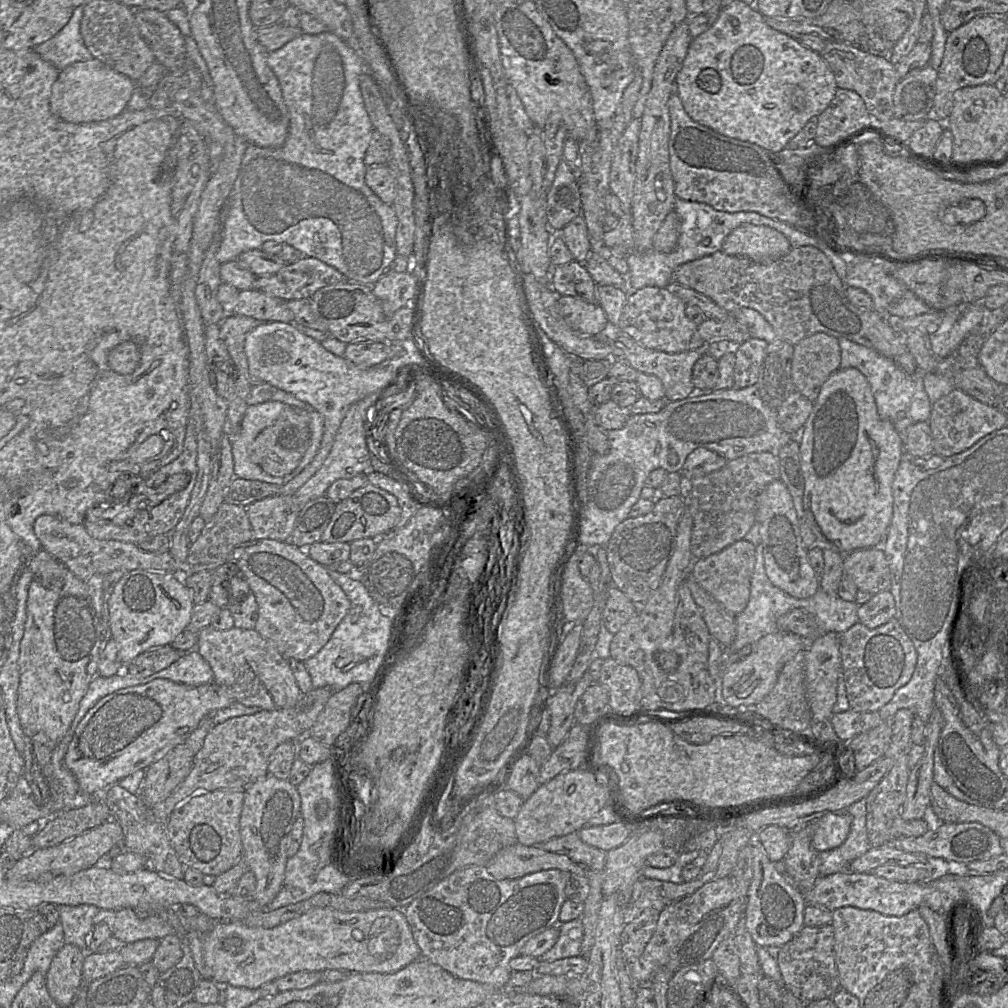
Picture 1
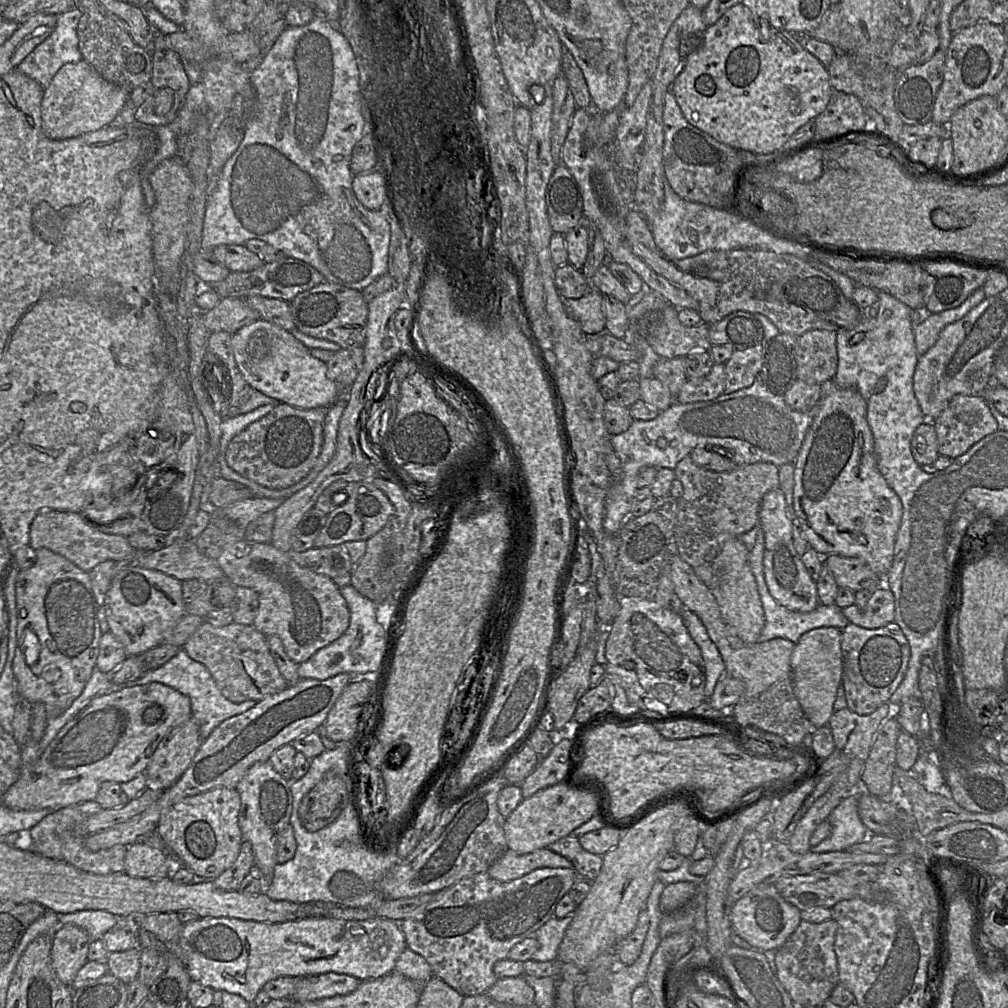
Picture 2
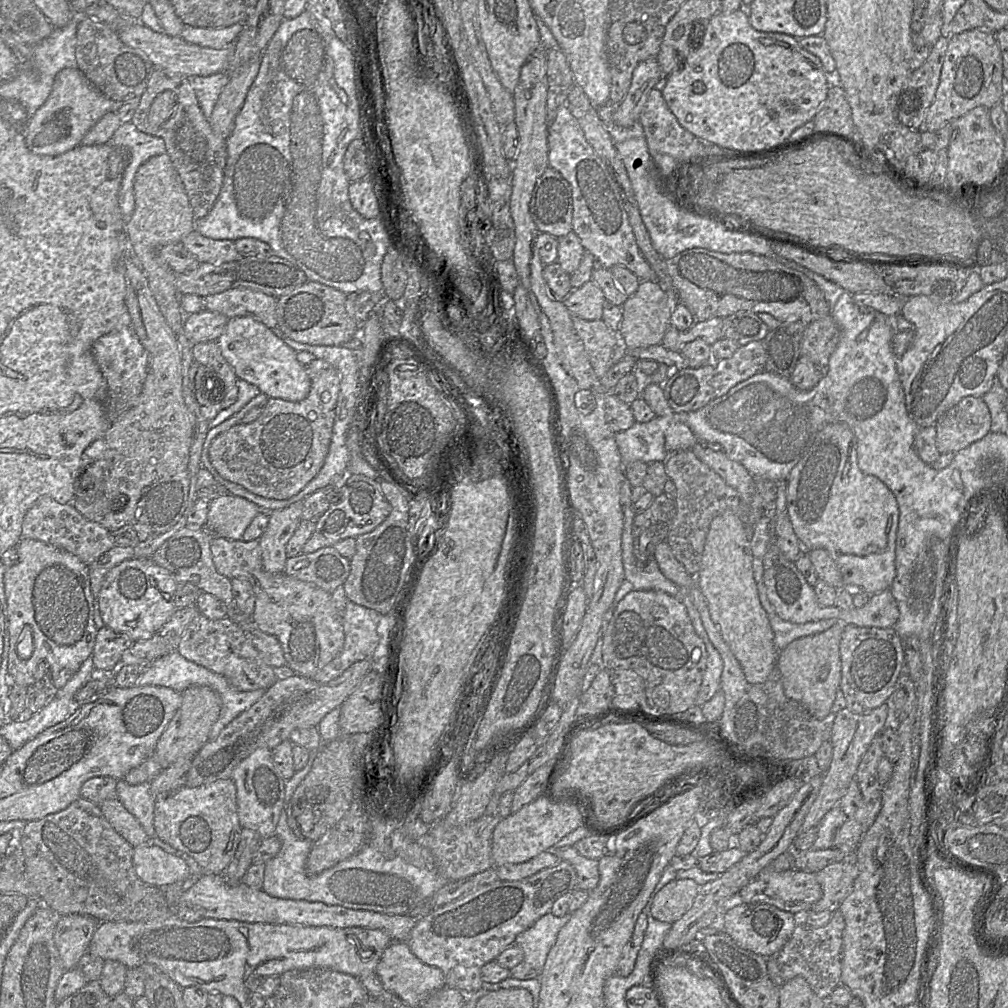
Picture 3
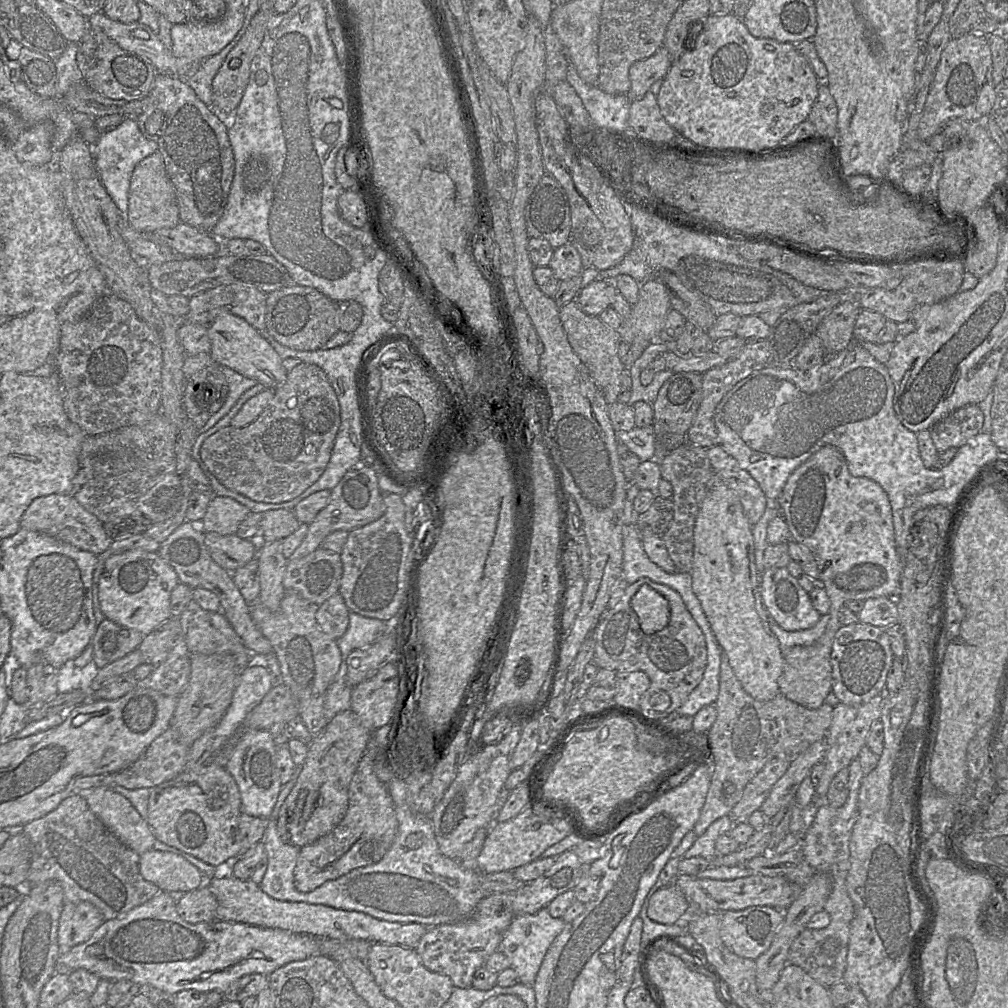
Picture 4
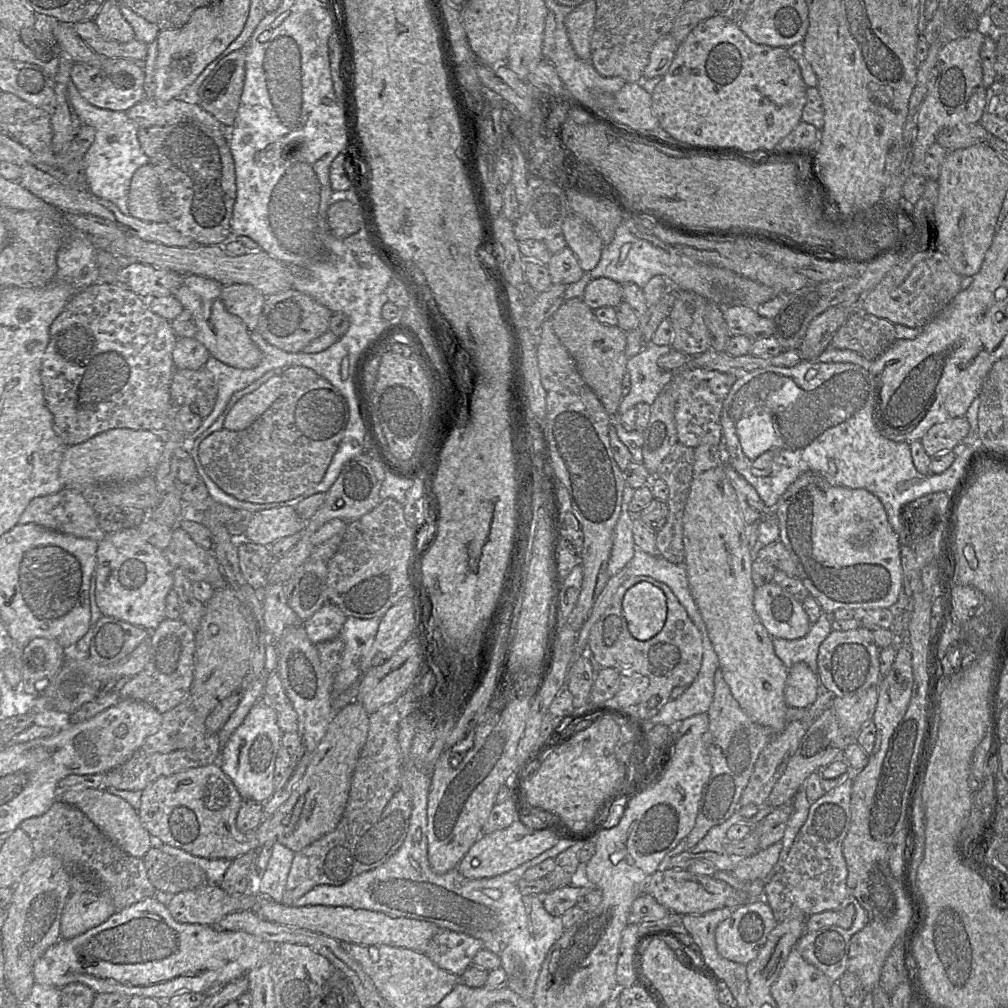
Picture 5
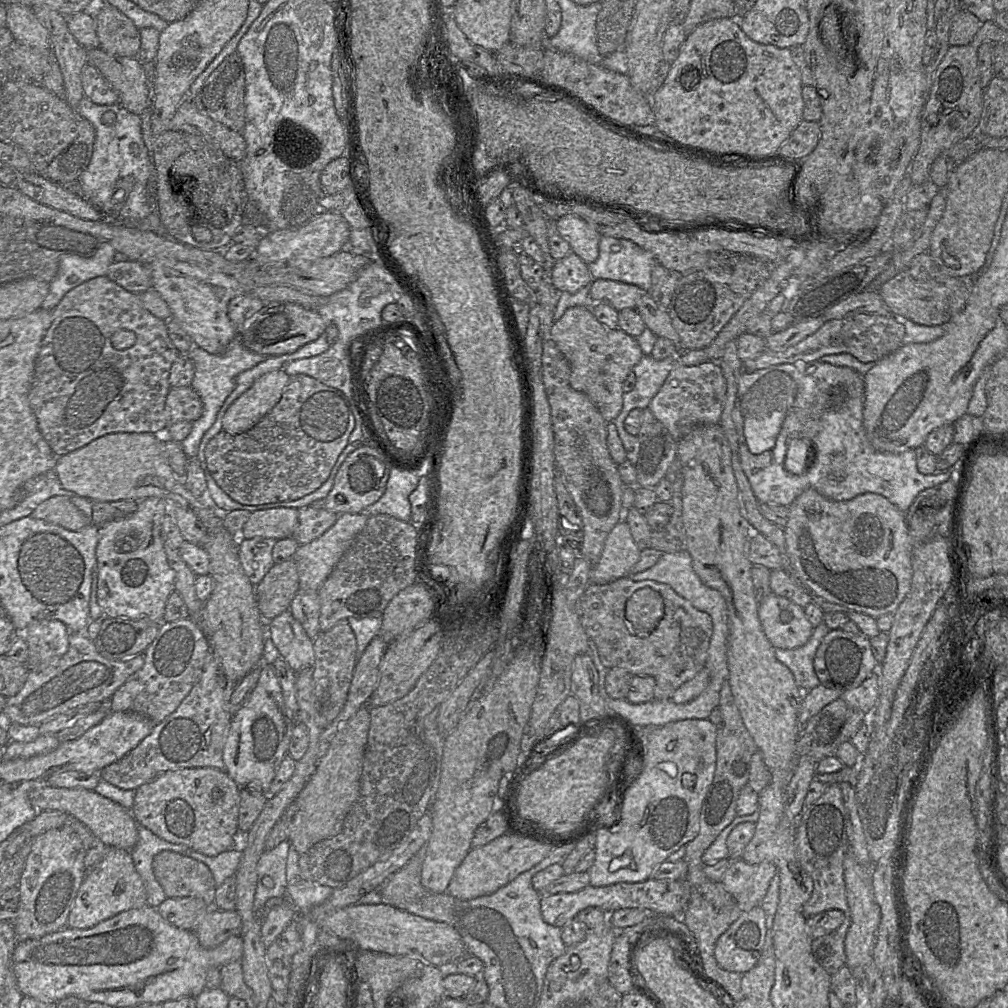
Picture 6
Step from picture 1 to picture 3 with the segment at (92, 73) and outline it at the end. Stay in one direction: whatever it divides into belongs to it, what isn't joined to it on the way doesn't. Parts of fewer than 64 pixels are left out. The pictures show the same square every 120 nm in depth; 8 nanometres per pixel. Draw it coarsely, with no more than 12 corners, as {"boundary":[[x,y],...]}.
{"boundary":[[78,68],[56,75],[26,145],[58,156],[118,108]]}

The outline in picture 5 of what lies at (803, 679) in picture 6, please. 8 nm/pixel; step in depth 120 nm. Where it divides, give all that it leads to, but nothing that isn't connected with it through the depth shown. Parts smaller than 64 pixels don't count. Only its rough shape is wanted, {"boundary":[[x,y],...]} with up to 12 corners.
{"boundary":[[822,612],[804,637],[772,639],[788,669],[804,662],[818,675],[819,647],[832,631]]}

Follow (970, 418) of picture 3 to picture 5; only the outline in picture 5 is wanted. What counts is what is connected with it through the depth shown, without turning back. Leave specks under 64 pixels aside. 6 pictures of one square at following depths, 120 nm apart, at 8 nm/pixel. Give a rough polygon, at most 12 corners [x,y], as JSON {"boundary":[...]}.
{"boundary":[[965,416],[930,427],[920,440],[927,454],[953,450],[971,427]]}

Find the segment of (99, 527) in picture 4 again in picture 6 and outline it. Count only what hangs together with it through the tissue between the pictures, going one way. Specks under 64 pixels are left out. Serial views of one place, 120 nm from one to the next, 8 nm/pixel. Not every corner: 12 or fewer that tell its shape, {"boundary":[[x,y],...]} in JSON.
{"boundary":[[68,496],[39,504],[32,518],[80,531],[92,520]]}

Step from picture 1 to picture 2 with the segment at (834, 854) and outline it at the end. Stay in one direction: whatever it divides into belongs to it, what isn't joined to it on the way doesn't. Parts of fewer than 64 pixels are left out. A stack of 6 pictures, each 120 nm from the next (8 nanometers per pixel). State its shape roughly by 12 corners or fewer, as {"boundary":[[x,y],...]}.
{"boundary":[[859,794],[843,799],[829,814],[831,835],[813,853],[844,851],[865,840]]}

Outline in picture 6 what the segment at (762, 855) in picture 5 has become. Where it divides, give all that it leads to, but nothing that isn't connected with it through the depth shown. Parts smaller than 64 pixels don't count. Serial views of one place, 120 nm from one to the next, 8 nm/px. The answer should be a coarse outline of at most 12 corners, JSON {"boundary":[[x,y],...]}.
{"boundary":[[733,860],[721,883],[742,912],[761,906],[777,874],[768,861]]}

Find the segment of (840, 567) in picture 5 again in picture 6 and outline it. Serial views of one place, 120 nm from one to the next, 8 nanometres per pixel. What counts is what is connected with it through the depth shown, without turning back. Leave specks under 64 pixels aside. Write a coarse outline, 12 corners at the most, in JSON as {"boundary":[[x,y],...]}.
{"boundary":[[882,495],[789,506],[786,571],[877,619],[910,591],[906,514]]}

